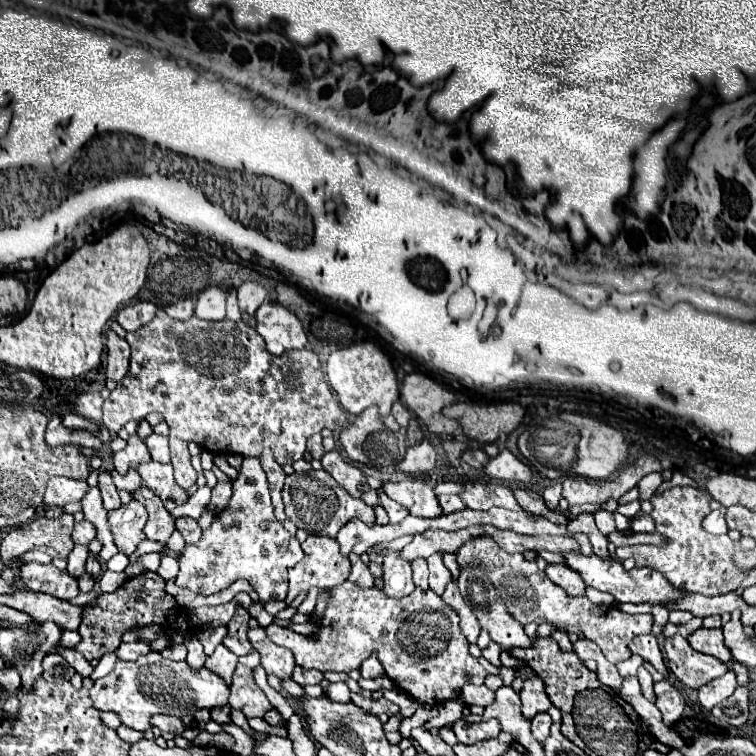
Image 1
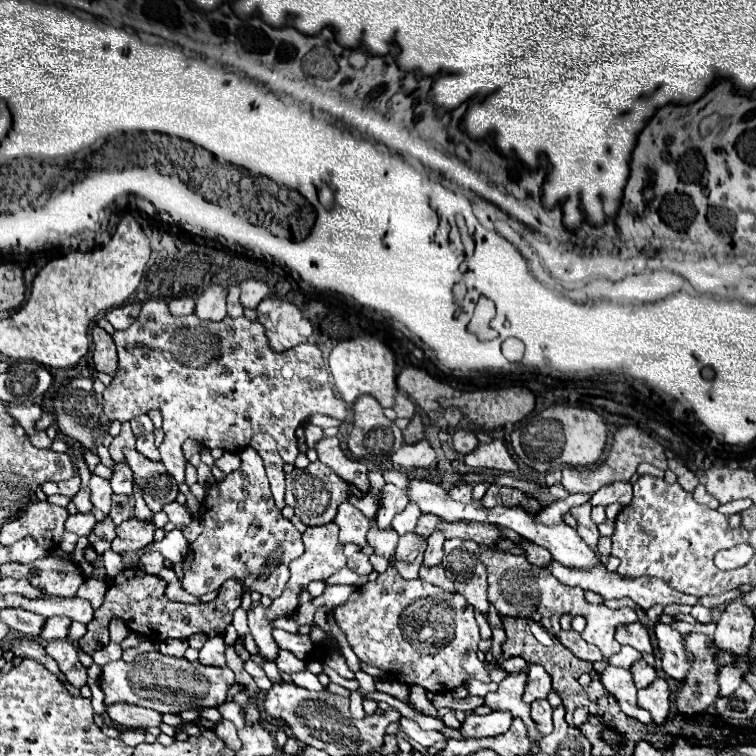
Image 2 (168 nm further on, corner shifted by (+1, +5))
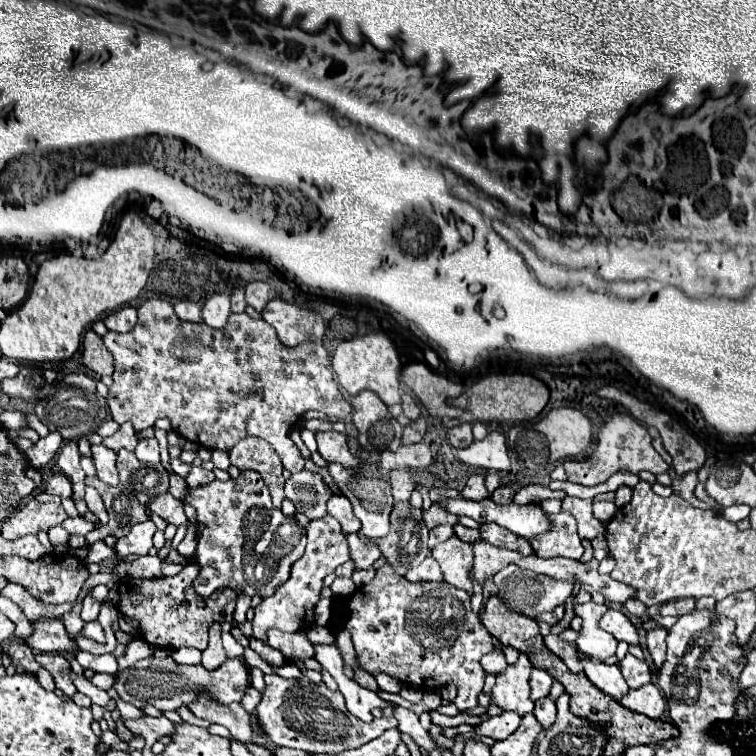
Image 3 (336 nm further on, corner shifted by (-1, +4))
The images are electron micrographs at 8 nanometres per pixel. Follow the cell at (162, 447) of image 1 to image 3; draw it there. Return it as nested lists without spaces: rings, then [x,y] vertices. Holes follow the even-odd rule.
[[[140,439],[134,453],[146,465],[158,465],[160,463],[160,449],[158,449],[156,439]]]

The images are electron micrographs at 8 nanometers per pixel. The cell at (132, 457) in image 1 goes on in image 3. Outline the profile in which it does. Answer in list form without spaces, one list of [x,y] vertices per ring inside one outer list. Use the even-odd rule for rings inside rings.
[[[122,423],[120,429],[118,429],[112,437],[106,437],[106,439],[102,441],[102,445],[108,447],[108,449],[112,449],[112,451],[118,451],[118,449],[134,451],[136,443],[138,443],[138,437],[136,437],[134,427],[132,427],[130,423]]]

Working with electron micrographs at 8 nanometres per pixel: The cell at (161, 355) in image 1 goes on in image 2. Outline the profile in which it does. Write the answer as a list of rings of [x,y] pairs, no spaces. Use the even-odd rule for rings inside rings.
[[[152,298],[142,304],[140,316],[132,322],[132,326],[128,330],[116,330],[112,340],[118,352],[118,372],[112,378],[112,384],[104,390],[104,412],[110,420],[128,422],[140,414],[158,410],[164,418],[162,426],[166,434],[160,448],[162,462],[178,482],[184,482],[186,458],[182,456],[182,442],[186,438],[192,438],[210,450],[222,448],[228,452],[238,452],[248,446],[252,434],[266,432],[278,442],[282,460],[294,464],[298,456],[298,442],[294,432],[314,414],[314,410],[338,420],[344,420],[348,414],[344,400],[334,392],[330,372],[318,346],[304,342],[292,350],[274,352],[268,346],[264,326],[244,316],[226,316],[220,322],[206,322],[196,314],[174,316],[170,314],[164,300]]]

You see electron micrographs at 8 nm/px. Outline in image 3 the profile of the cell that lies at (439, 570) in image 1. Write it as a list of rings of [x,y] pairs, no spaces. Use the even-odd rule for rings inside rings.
[[[438,525],[438,527],[430,529],[430,541],[428,541],[430,549],[434,549],[434,545],[446,541],[446,539],[452,537],[452,535],[454,535],[454,529],[452,529],[450,525]]]

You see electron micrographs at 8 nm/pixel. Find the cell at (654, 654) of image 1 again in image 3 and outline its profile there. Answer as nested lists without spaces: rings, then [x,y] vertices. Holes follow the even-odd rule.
[[[610,609],[606,611],[606,615],[600,619],[600,627],[608,633],[612,633],[618,641],[626,641],[628,645],[640,645],[640,635],[638,635],[638,629],[632,625],[632,621],[616,611],[616,609]]]

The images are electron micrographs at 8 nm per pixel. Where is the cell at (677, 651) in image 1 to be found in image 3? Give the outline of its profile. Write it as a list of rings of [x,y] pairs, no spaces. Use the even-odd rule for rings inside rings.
[[[652,629],[652,631],[648,631],[648,637],[646,637],[648,651],[658,669],[662,667],[662,661],[666,657],[666,633],[668,633],[666,629]]]

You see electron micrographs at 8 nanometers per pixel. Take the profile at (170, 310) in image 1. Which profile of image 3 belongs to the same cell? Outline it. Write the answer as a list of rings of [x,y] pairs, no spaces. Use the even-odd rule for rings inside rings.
[[[182,299],[180,303],[174,305],[174,309],[176,309],[176,315],[178,315],[182,321],[202,323],[202,313],[200,313],[200,305],[198,305],[198,303],[188,301],[188,299]]]

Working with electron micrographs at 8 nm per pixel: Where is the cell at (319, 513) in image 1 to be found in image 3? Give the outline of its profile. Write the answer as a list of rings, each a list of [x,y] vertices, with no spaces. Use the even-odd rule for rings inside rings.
[[[300,471],[294,473],[284,485],[286,497],[296,505],[298,513],[304,513],[308,519],[318,519],[326,515],[326,503],[332,497],[330,487],[324,483],[320,473]]]

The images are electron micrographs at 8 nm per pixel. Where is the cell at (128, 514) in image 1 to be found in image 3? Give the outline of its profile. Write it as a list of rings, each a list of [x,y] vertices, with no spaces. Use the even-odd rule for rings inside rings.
[[[152,521],[138,523],[130,529],[126,537],[120,537],[116,541],[116,553],[120,557],[130,557],[130,555],[148,555],[152,547],[152,535],[156,531],[156,525]]]

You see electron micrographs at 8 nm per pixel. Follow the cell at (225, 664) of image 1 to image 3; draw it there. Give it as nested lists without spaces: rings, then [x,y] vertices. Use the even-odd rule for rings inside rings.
[[[212,623],[210,625],[210,643],[208,647],[202,651],[202,665],[212,671],[216,667],[220,667],[226,661],[226,653],[220,641],[220,623]]]

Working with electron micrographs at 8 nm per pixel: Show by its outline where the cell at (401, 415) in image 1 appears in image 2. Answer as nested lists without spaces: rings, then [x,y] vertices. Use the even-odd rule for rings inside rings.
[[[398,392],[394,410],[396,410],[396,414],[398,414],[400,418],[412,418],[414,412],[416,412],[416,406],[414,406],[414,402],[412,402],[404,392]]]

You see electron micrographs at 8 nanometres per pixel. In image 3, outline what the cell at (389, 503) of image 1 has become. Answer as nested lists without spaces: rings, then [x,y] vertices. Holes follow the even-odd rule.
[[[398,469],[398,471],[390,473],[390,485],[392,485],[394,501],[408,501],[412,491],[414,491],[412,475],[408,471],[404,471],[404,469]]]

